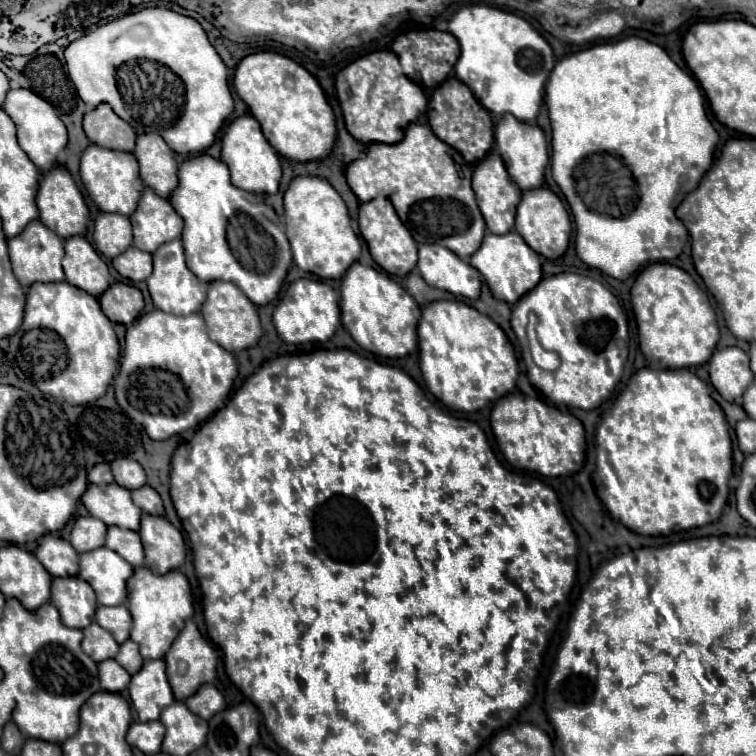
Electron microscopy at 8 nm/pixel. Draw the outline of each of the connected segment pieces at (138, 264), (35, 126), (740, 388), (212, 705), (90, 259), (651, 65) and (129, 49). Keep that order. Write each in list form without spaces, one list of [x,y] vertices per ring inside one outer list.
[[[129,247],[121,255],[113,259],[113,267],[117,273],[131,281],[145,281],[153,271],[153,257],[147,251],[141,251],[137,247]]]
[[[11,89],[5,97],[3,111],[13,119],[17,127],[17,141],[19,147],[27,153],[27,157],[41,169],[47,171],[57,163],[59,151],[65,149],[67,145],[67,129],[63,121],[57,117],[55,109],[39,95],[35,95],[29,89]]]
[[[725,347],[715,351],[709,359],[707,371],[713,387],[727,401],[737,401],[747,389],[747,385],[753,381],[749,357],[739,347]]]
[[[205,683],[205,685],[201,685],[201,687],[197,689],[195,695],[191,695],[191,697],[185,699],[185,705],[187,705],[187,709],[191,709],[193,713],[199,713],[199,717],[209,719],[211,713],[217,713],[219,709],[223,709],[225,699],[223,699],[223,695],[215,689],[215,685]]]
[[[79,235],[65,239],[63,271],[67,283],[91,293],[93,297],[99,297],[111,281],[105,261],[97,255],[91,243]]]
[[[623,37],[617,41],[605,41],[605,43],[597,43],[593,47],[581,49],[573,55],[563,57],[561,61],[557,61],[557,65],[553,67],[547,85],[545,85],[545,103],[549,109],[549,119],[551,119],[551,127],[553,127],[553,139],[551,139],[551,171],[553,171],[553,179],[555,183],[561,187],[565,199],[569,201],[569,207],[573,211],[573,219],[575,219],[575,251],[577,257],[587,263],[593,269],[599,269],[605,275],[611,275],[615,279],[627,279],[633,273],[637,273],[643,265],[653,263],[653,261],[669,261],[669,259],[677,259],[689,239],[689,233],[683,225],[683,221],[675,215],[675,207],[683,201],[683,197],[693,191],[697,187],[697,183],[701,181],[703,173],[711,167],[713,161],[713,151],[715,145],[719,141],[717,131],[713,129],[713,125],[707,119],[707,111],[705,111],[705,97],[701,93],[701,87],[697,85],[697,81],[683,71],[681,67],[677,67],[677,63],[655,43],[649,43],[641,37]]]
[[[145,7],[97,27],[65,49],[65,61],[77,95],[89,107],[97,107],[99,103],[111,105],[137,133],[159,133],[175,153],[201,153],[211,147],[223,121],[233,111],[227,67],[209,43],[207,33],[197,19],[165,7]]]

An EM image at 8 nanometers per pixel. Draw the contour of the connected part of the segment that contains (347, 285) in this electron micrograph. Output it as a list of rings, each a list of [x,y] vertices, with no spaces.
[[[355,263],[341,279],[341,321],[351,337],[369,353],[381,357],[405,357],[415,347],[415,325],[421,309],[415,299],[387,273]]]

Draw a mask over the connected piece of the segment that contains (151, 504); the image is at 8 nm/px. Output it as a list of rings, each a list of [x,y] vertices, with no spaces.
[[[143,485],[139,489],[133,489],[131,493],[133,493],[135,505],[139,505],[143,511],[147,511],[151,515],[163,515],[163,501],[151,485]]]

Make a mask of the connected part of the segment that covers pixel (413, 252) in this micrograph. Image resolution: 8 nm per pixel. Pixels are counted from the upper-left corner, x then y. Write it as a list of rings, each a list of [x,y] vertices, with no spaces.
[[[375,197],[375,199],[359,205],[359,231],[365,237],[373,259],[377,259],[377,263],[387,273],[405,277],[415,267],[415,263],[417,263],[417,243],[413,241],[411,233],[401,223],[401,219],[397,217],[397,213],[395,213],[391,201],[387,201],[387,197]]]

